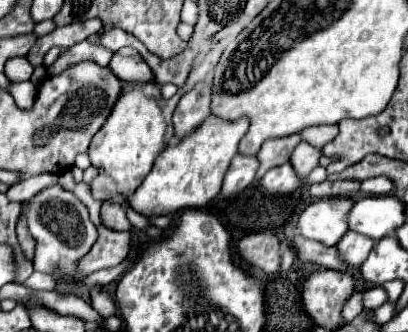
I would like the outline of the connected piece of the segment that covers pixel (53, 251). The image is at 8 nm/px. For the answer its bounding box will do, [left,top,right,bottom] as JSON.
[21,184,97,286]

